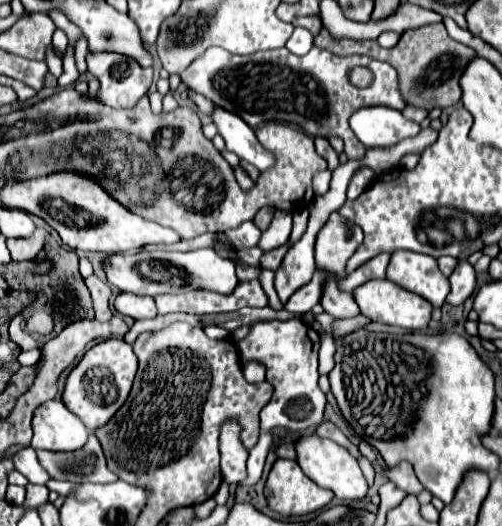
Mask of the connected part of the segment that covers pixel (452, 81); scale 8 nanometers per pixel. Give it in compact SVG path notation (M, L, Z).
M431 23L431 25L419 27L419 29L405 31L401 35L399 43L391 49L379 47L377 41L349 41L349 39L333 41L333 37L325 29L315 37L315 45L335 51L339 55L363 53L367 57L375 57L379 61L391 63L399 73L401 91L403 91L403 97L407 99L407 103L415 105L415 107L425 107L425 109L455 105L461 97L459 79L461 79L463 71L467 69L467 65L477 57L477 53L471 47L453 41L447 35L447 29L443 23Z

